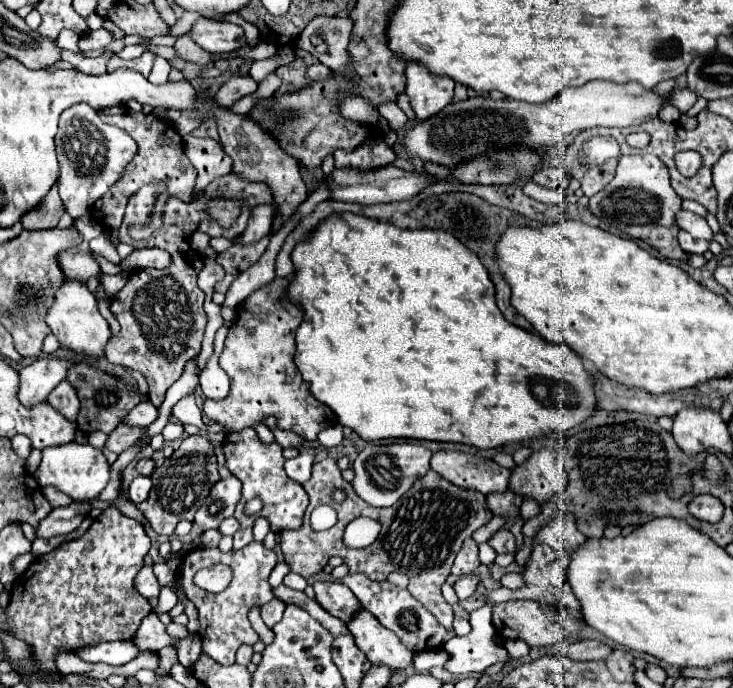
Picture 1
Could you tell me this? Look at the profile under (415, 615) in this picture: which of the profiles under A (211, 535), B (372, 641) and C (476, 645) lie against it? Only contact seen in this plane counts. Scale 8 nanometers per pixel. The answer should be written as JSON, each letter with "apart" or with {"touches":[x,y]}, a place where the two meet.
{"A":"apart","B":{"touches":[388,629]},"C":{"touches":[449,639]}}

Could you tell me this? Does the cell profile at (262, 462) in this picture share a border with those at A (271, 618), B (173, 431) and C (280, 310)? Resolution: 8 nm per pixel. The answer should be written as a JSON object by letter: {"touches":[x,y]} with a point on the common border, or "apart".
{"A":"apart","B":"apart","C":{"touches":[240,429]}}

